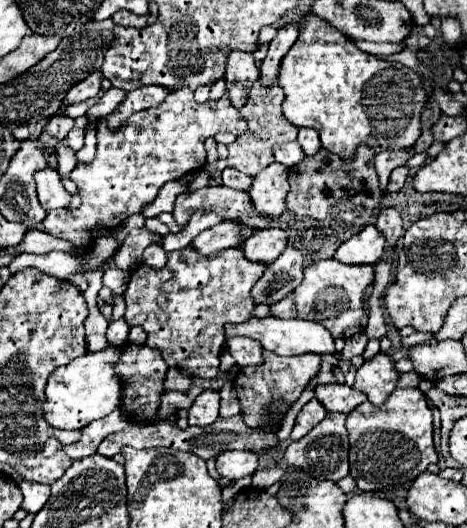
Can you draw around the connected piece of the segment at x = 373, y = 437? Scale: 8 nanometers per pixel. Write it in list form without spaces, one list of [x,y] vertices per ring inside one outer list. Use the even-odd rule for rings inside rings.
[[[396,388],[381,407],[372,403],[358,405],[346,421],[350,435],[350,473],[356,477],[360,491],[378,491],[396,483],[414,481],[428,469],[430,463],[438,463],[438,455],[432,443],[432,411],[426,403],[426,395],[416,388]]]

